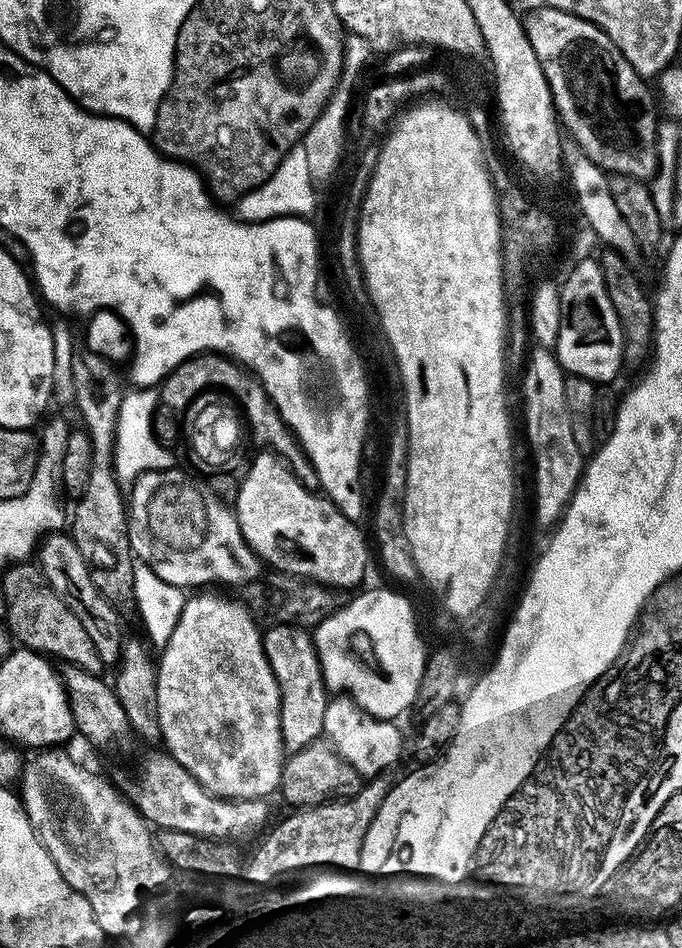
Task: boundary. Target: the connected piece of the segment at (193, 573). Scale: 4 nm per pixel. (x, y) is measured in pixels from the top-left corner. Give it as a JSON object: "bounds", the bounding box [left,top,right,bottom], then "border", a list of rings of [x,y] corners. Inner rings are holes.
{"bounds":[126,466,262,590],"border":[[[173,466],[171,468],[144,472],[137,480],[131,481],[130,488],[132,488],[132,493],[127,493],[126,511],[128,514],[128,541],[132,547],[133,557],[144,562],[146,566],[148,566],[158,578],[162,578],[164,582],[168,582],[170,585],[183,590],[196,590],[201,586],[216,586],[212,584],[241,584],[241,586],[247,586],[253,582],[259,581],[261,579],[260,567],[262,567],[262,561],[260,557],[256,555],[256,551],[246,542],[246,538],[242,534],[242,530],[236,521],[235,511],[233,511],[229,505],[227,508],[227,506],[224,505],[227,503],[225,503],[221,497],[217,496],[203,479],[195,480],[192,476],[195,475],[193,475],[191,471],[185,470],[180,466]]]}

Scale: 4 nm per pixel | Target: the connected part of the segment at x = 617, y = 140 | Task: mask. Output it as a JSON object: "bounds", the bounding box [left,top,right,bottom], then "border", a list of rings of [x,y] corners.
{"bounds":[526,6,660,181],"border":[[[541,6],[532,17],[527,17],[526,27],[530,46],[534,46],[534,54],[538,54],[538,62],[552,91],[552,101],[556,103],[558,118],[567,133],[569,130],[576,139],[573,140],[575,147],[581,148],[605,173],[626,174],[630,178],[651,181],[658,170],[660,124],[656,120],[658,104],[654,99],[653,89],[652,92],[648,89],[649,81],[639,76],[634,66],[626,62],[622,50],[614,46],[614,42],[597,24],[591,24],[588,20],[557,8]]]}

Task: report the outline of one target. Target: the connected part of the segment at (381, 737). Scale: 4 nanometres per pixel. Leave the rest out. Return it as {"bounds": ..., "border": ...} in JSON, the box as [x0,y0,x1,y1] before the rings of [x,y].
{"bounds":[323,694,404,778],"border":[[[336,694],[329,699],[326,706],[323,735],[333,750],[358,770],[361,778],[371,778],[381,775],[385,771],[384,767],[399,754],[404,736],[398,725],[399,723],[371,716],[369,712],[359,708],[351,696]]]}

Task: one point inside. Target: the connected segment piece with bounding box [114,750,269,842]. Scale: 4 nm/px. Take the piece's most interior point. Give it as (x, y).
(165, 793)

